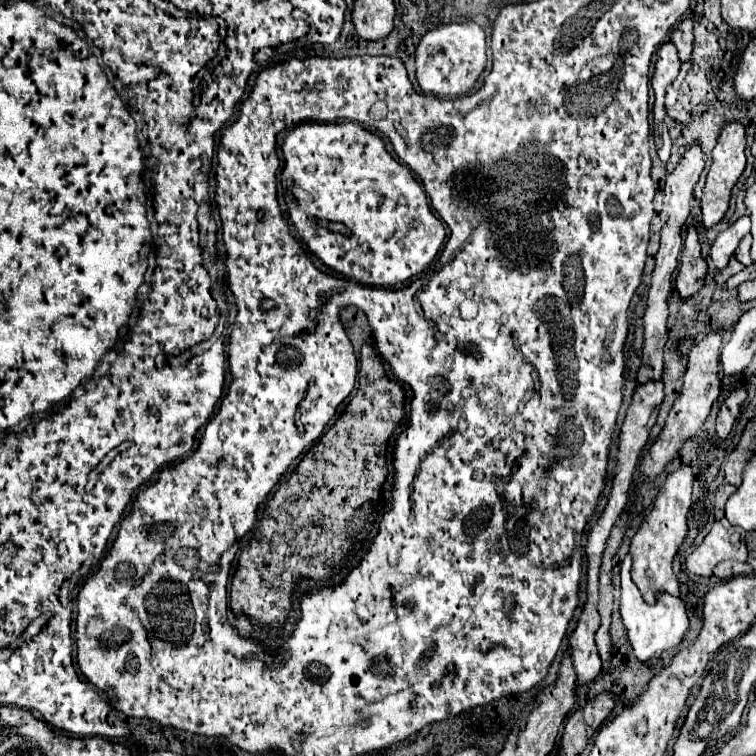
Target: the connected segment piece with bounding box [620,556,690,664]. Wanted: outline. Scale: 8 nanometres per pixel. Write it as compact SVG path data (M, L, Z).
M630 556L624 558L622 568L620 568L620 578L622 578L622 596L620 596L620 614L628 632L628 640L634 648L634 654L640 662L648 662L654 656L660 656L666 650L678 648L680 642L684 640L686 632L688 632L688 614L684 608L684 602L680 598L674 596L660 596L658 602L654 606L646 604L640 590L636 588L636 584L630 578Z

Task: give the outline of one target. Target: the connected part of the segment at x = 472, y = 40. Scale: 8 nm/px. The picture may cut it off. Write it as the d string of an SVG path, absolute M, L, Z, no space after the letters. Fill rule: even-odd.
M474 22L450 24L430 30L422 36L416 48L416 80L424 94L434 96L464 96L478 82L486 68L486 34Z

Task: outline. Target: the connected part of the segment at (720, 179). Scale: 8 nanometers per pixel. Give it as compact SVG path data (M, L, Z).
M734 120L734 122L728 122L720 136L718 136L718 142L714 146L714 152L712 152L712 166L710 166L710 172L708 172L708 178L706 178L706 186L704 186L704 192L702 192L702 200L700 200L700 206L702 206L702 222L706 228L712 228L716 226L726 210L728 210L728 202L730 202L730 194L732 194L732 188L734 184L738 182L738 178L742 176L744 168L746 168L746 156L744 156L744 144L746 144L746 128L740 120Z

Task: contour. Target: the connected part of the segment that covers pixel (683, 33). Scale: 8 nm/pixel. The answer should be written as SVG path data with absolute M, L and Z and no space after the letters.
M692 20L680 22L680 26L670 34L670 42L678 48L680 62L688 62L692 58L694 48L694 34L692 34Z

